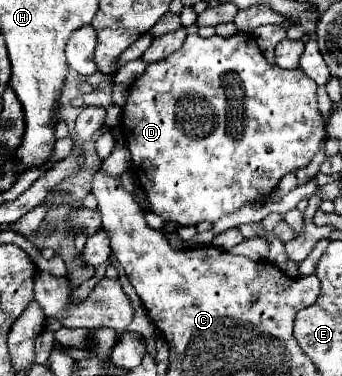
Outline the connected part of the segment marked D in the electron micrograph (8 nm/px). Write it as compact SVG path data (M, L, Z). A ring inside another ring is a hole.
M198 33L188 35L184 45L174 51L172 55L168 55L166 59L148 63L146 71L142 77L138 77L132 85L130 85L130 95L128 101L122 109L122 127L126 129L126 139L128 139L128 147L132 153L132 171L138 175L138 181L144 189L144 193L148 195L150 203L152 203L152 211L158 213L164 221L178 221L180 225L198 225L202 221L216 221L222 215L230 215L234 211L238 211L244 203L256 203L256 201L264 201L280 183L280 179L300 167L306 167L312 157L316 155L316 151L320 149L320 145L324 143L324 125L322 125L322 117L318 113L318 103L316 103L316 85L314 81L310 81L310 77L306 77L306 73L302 73L302 69L282 69L278 65L268 65L266 57L262 55L262 51L256 45L256 39L250 33L236 33L228 39L224 37L200 37Z

